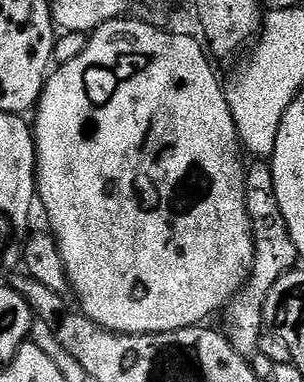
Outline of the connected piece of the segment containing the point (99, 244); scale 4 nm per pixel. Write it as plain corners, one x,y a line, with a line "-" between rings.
120,18
105,22
87,38
85,50
73,62
58,65
48,75
39,103
34,109
35,171
37,173
37,200
47,211
51,223
49,232
54,236
65,262
70,291
79,299
82,315
110,332
126,336
145,336
148,332
172,332
193,328
204,323
206,316
226,309
251,276
255,257
255,240
252,238
251,219
247,204
246,163
239,143
236,124
222,81
215,72
212,57
202,47
195,48
191,36
179,32
166,32
154,28
143,20

